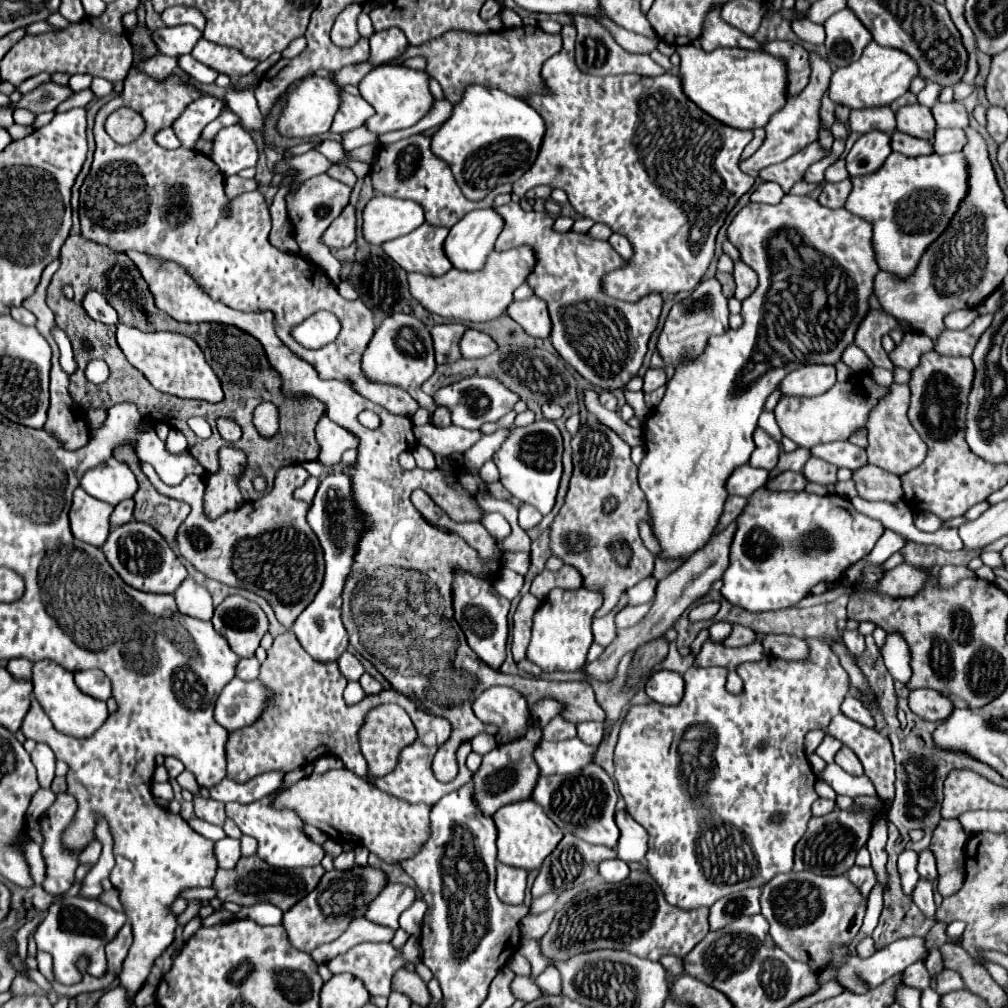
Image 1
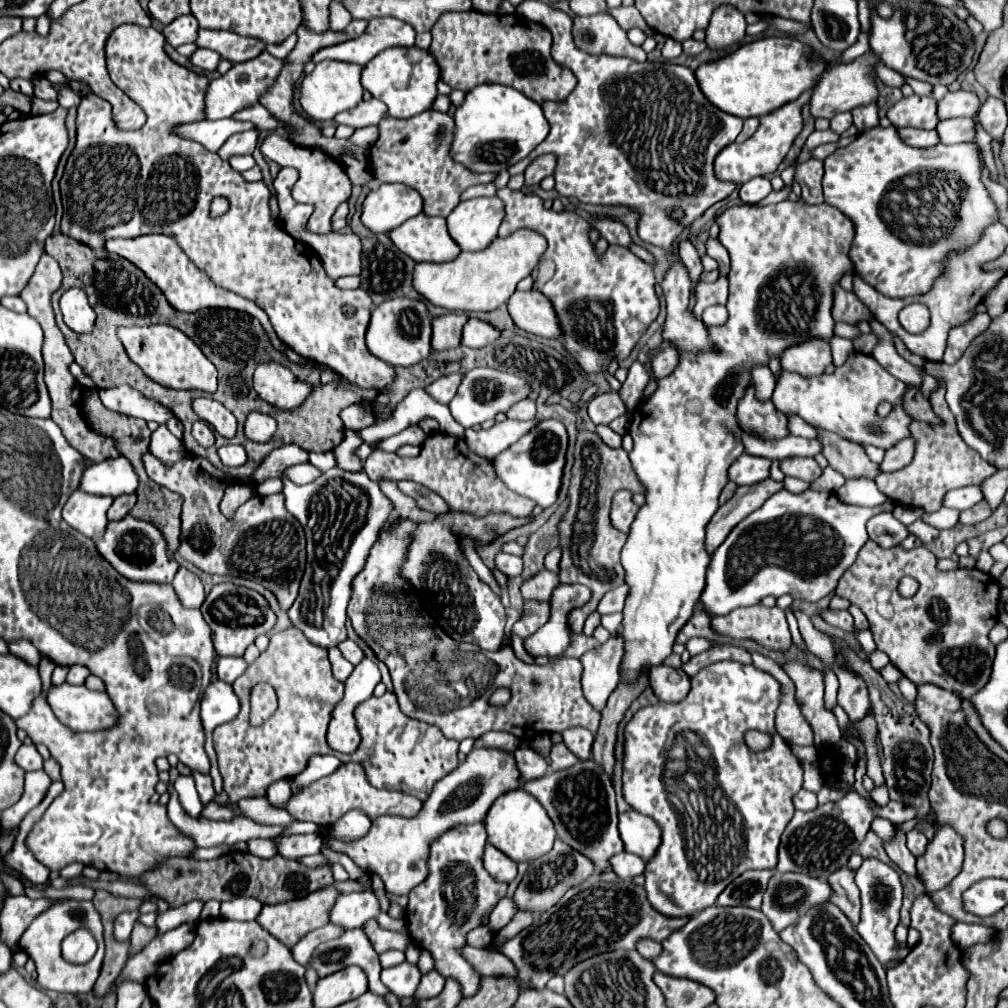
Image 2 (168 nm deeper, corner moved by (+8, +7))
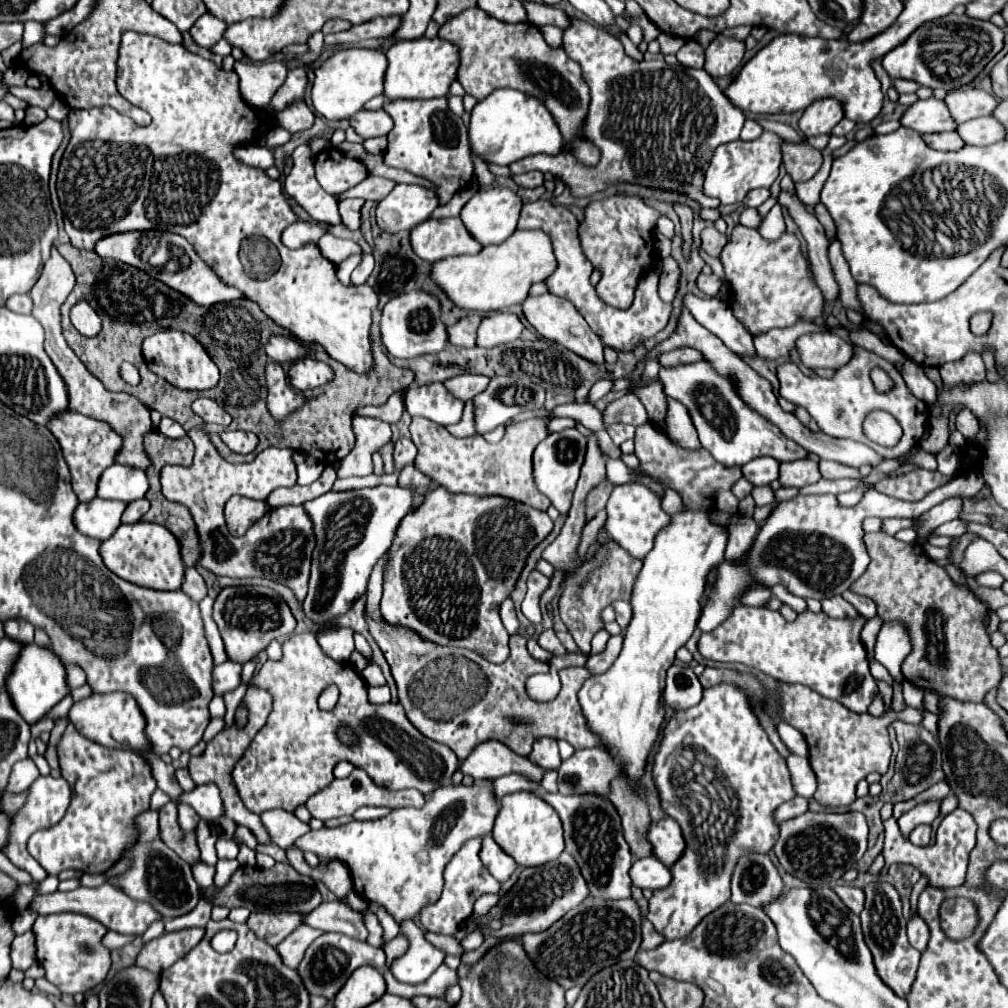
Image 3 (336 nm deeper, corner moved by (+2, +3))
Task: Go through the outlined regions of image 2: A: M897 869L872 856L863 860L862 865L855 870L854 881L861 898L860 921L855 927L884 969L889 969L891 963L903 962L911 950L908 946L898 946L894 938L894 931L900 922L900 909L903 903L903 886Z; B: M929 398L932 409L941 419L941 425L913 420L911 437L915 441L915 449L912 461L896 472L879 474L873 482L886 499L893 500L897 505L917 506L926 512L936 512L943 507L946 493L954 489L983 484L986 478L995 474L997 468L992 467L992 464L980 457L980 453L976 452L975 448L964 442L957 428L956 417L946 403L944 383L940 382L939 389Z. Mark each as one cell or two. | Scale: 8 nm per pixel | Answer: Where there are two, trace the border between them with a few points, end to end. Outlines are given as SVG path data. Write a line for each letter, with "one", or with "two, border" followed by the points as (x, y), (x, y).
A: one
B: one

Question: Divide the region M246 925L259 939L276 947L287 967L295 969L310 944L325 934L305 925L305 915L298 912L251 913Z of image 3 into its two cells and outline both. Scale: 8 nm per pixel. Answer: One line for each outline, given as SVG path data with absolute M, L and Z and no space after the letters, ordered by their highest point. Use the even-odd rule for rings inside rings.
M287 911L256 912L250 914L246 925L255 936L275 947L294 932L295 928L305 925L305 915Z
M310 925L299 926L275 947L283 963L289 968L297 969L310 944L324 934L324 931L311 928Z

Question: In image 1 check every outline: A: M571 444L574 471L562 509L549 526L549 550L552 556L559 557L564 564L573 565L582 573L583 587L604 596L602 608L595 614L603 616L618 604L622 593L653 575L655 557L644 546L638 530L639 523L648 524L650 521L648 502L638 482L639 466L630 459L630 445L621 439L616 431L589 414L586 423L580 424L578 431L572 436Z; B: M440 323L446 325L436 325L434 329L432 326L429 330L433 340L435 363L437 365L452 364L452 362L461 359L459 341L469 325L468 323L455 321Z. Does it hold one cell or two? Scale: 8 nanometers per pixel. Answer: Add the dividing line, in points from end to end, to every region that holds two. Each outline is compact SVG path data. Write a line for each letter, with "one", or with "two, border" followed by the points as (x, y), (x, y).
A: one
B: one

